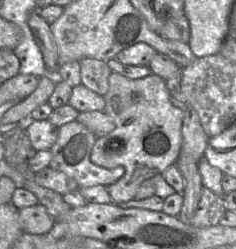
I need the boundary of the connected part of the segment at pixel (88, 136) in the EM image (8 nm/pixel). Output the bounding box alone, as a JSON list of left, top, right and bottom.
[49,120,125,189]

